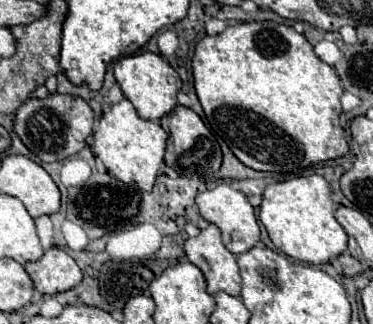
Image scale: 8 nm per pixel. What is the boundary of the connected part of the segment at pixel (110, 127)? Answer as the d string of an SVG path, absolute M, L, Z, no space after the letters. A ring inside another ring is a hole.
M123 98L119 104L111 106L107 114L101 116L99 130L93 134L93 138L93 152L97 158L101 158L111 176L125 184L133 184L139 190L153 188L167 146L167 132L157 122L139 118L133 104L127 98Z

